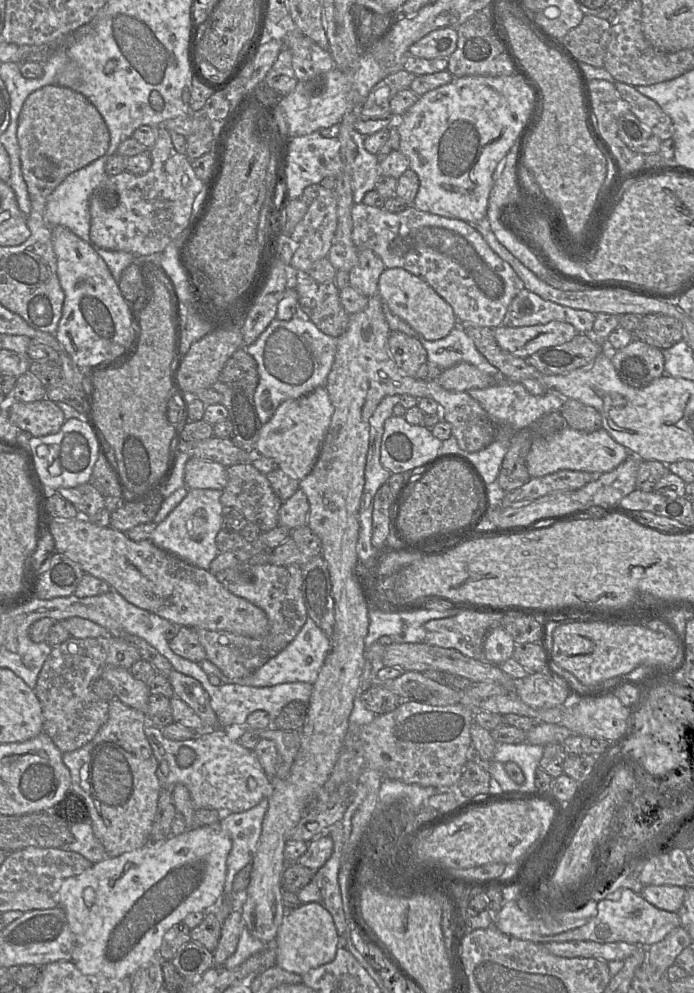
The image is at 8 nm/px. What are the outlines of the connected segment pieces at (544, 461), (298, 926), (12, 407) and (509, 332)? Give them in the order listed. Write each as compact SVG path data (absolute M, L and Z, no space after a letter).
M567 427L550 437L534 440L527 455L526 465L532 478L542 477L559 470L606 473L624 462L629 454L630 452L603 428L594 432L584 432Z
M316 902L301 904L289 910L276 936L276 964L282 969L303 976L309 970L331 962L339 947L339 935L332 915Z
M47 398L34 402L8 400L6 407L10 421L33 437L56 434L66 421L63 411Z
M551 321L524 327L501 325L493 328L493 334L501 349L525 359L540 349L570 341L578 332L569 323Z

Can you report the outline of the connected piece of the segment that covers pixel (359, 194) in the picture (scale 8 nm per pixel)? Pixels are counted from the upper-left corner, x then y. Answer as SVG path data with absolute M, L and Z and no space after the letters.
M355 129L351 131L350 136L357 146L357 154L352 164L351 187L353 202L359 204L363 202L368 191L375 189L376 179L379 176L379 158L365 149L366 136Z

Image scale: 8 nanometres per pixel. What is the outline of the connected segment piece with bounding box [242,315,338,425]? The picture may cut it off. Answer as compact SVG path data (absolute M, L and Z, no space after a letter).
M296 315L291 320L275 318L259 338L245 348L257 362L259 383L254 394L262 425L269 422L281 403L325 387L337 351L338 338L323 333L311 320Z

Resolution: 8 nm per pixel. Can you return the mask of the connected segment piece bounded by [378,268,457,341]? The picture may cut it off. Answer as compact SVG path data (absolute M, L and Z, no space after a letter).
M385 268L378 280L378 296L389 309L428 341L446 337L456 327L453 308L428 283L403 268Z

